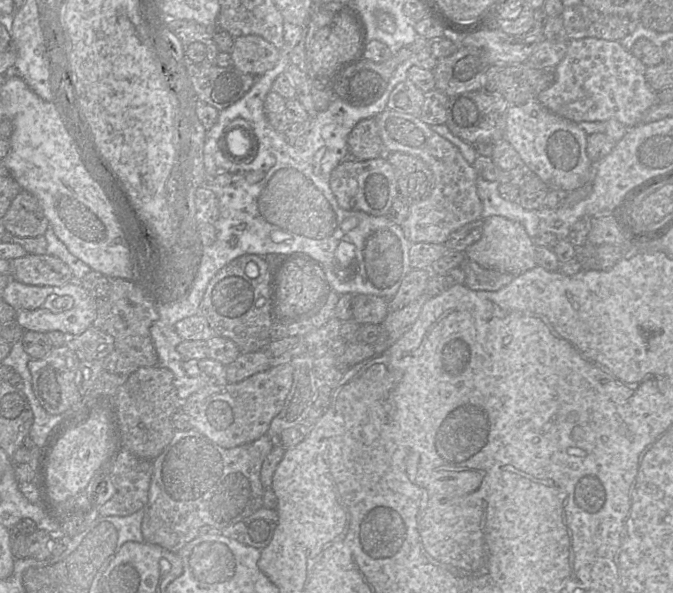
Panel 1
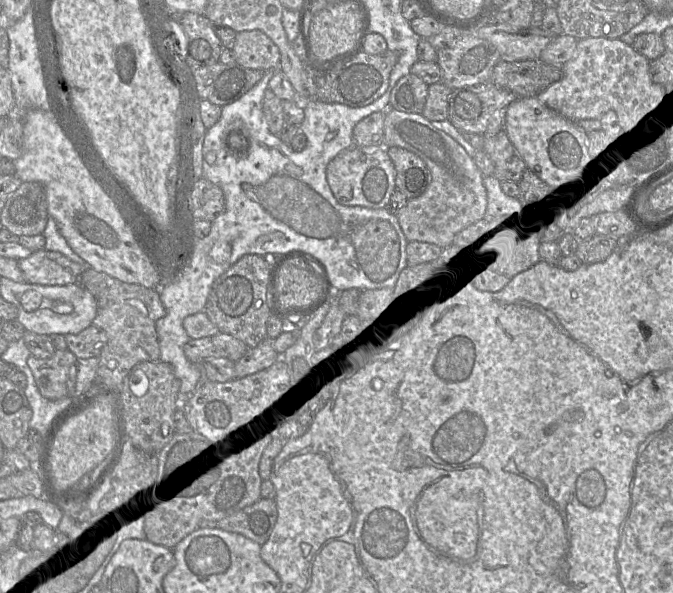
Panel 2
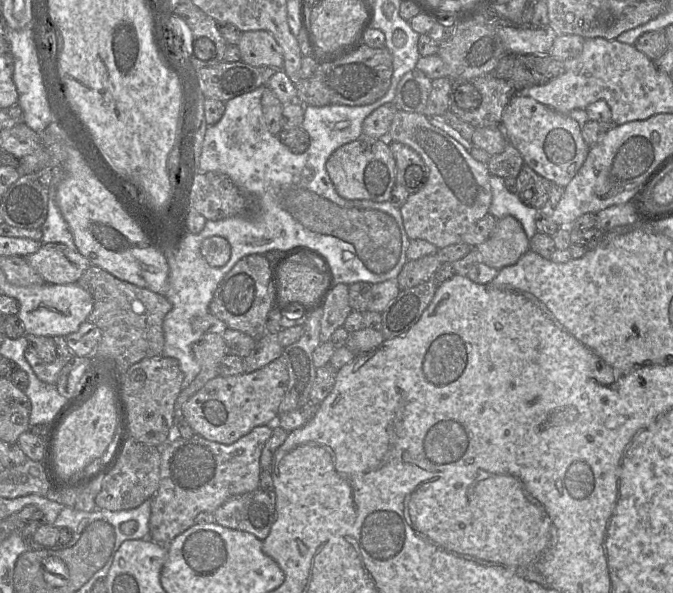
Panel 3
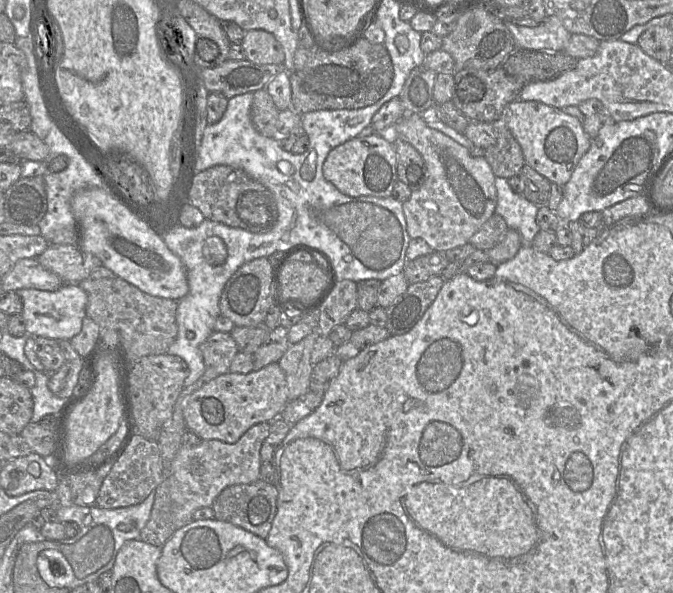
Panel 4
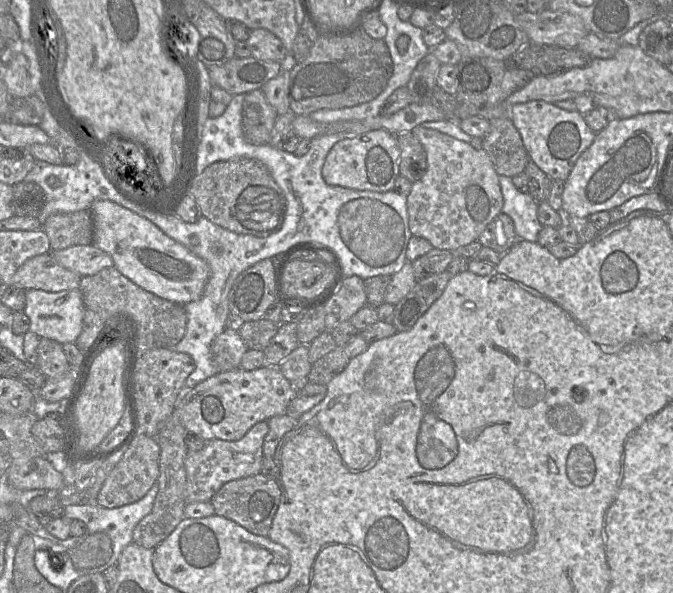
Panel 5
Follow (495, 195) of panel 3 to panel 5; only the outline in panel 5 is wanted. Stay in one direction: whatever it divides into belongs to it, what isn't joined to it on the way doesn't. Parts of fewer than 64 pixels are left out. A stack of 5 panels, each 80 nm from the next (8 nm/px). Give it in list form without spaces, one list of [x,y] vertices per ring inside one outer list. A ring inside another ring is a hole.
[[[500,175],[499,184],[504,199],[502,213],[513,220],[517,239],[537,242],[543,228],[537,215],[539,203],[529,193],[520,192],[510,177]]]

